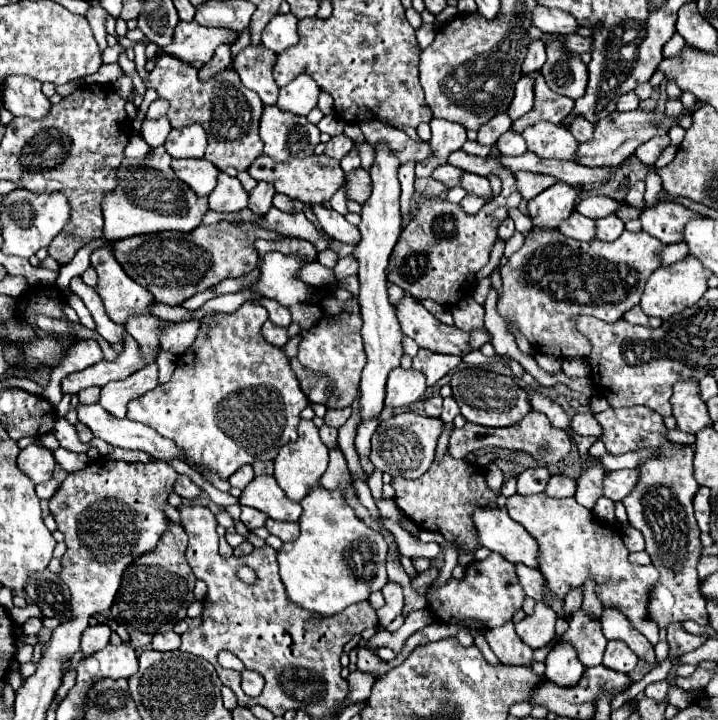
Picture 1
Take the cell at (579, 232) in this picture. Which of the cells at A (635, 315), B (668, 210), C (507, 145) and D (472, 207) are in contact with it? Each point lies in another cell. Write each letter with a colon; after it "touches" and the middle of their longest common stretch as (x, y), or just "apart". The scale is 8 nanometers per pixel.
A: apart
B: apart
C: apart
D: apart

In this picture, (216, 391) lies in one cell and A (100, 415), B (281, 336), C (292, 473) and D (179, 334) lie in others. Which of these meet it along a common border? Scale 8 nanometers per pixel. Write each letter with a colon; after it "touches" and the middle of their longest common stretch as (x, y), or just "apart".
A: touches (160, 435)
B: touches (266, 340)
C: touches (290, 442)
D: touches (194, 340)

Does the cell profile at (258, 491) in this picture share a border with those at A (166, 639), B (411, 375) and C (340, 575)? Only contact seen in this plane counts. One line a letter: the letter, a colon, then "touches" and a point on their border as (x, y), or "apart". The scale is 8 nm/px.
A: apart
B: apart
C: touches (301, 512)

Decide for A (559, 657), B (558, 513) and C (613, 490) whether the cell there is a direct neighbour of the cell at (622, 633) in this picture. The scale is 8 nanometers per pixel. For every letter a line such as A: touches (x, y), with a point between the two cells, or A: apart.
A: apart
B: touches (631, 624)
C: apart

